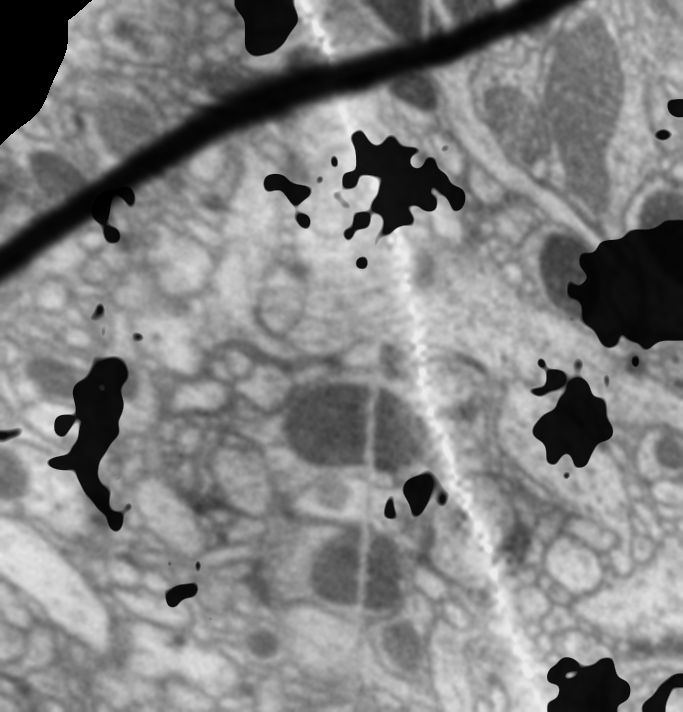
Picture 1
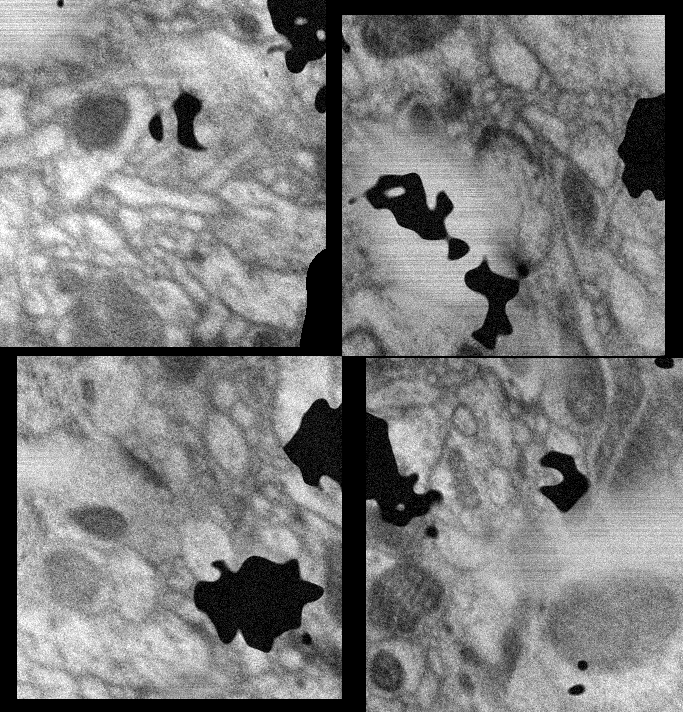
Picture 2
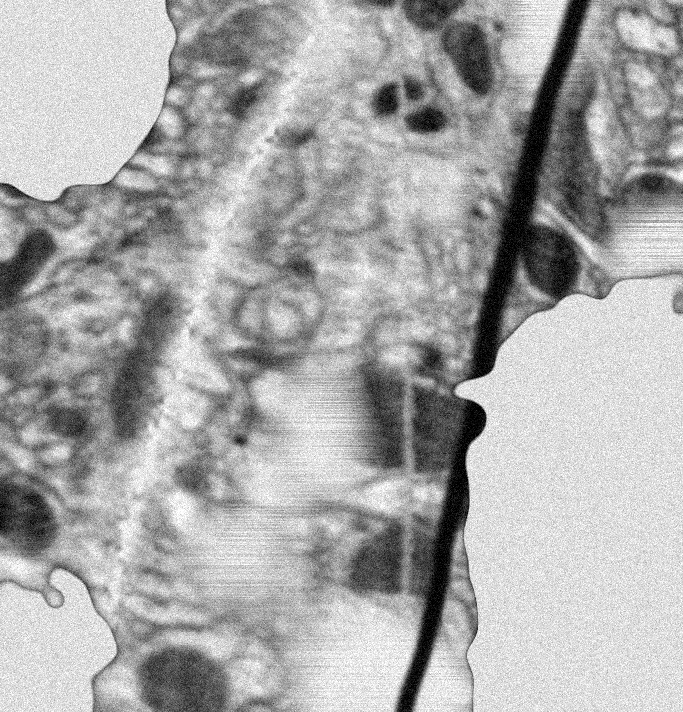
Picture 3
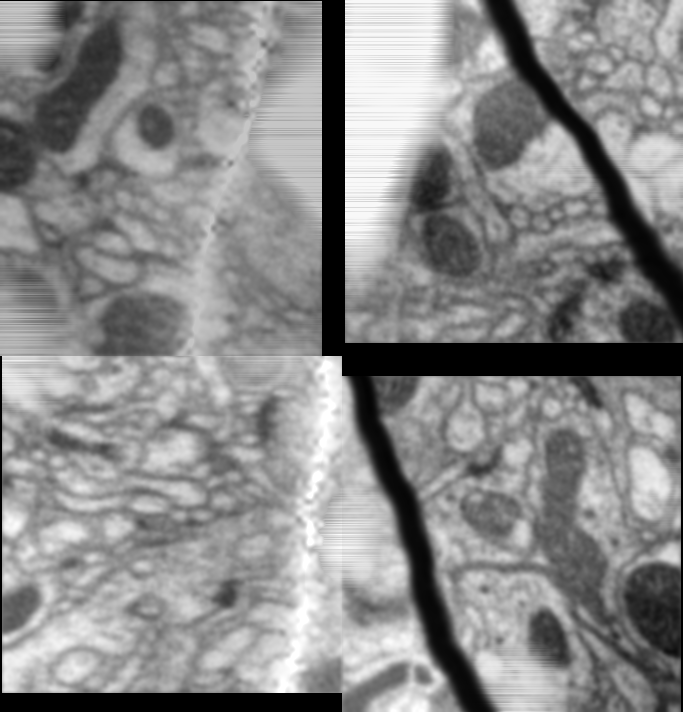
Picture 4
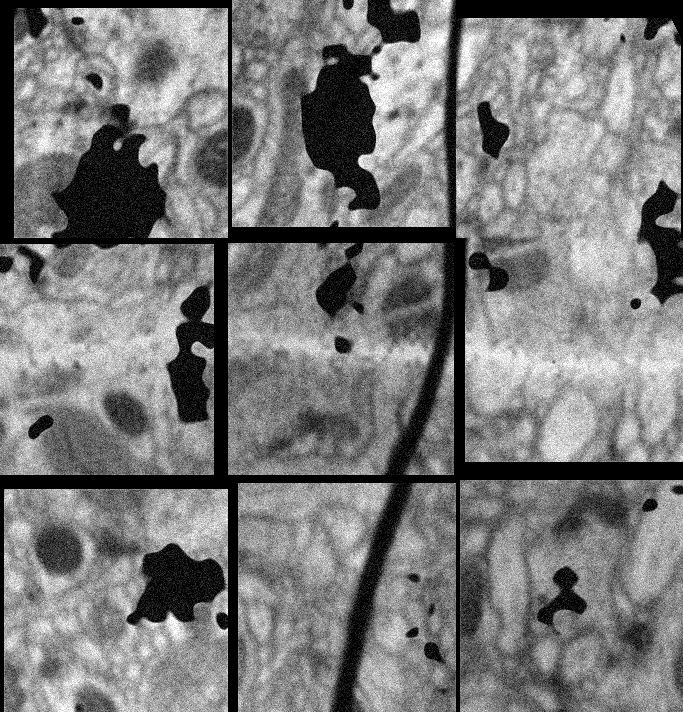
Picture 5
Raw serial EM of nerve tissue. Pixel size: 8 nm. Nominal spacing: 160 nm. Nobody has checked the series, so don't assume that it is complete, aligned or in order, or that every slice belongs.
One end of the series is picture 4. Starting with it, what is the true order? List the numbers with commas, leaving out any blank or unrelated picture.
4, 3, 1, 5, 2

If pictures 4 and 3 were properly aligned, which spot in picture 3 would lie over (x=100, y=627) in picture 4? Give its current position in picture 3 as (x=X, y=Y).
(x=93, y=295)

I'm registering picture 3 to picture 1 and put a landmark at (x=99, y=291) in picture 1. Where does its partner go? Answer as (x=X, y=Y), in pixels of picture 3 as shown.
(x=111, y=341)

